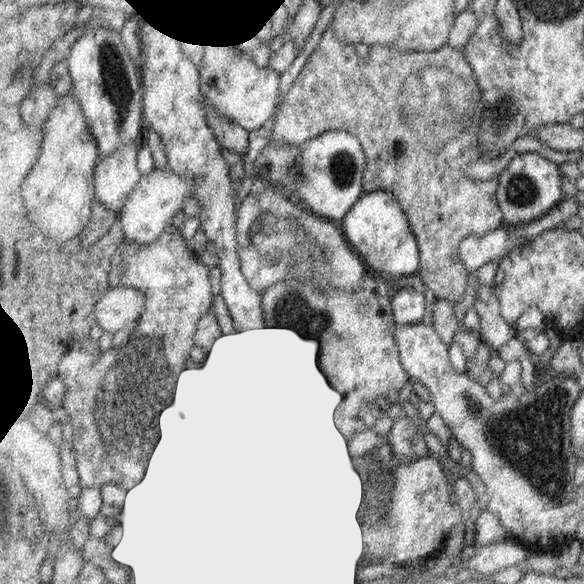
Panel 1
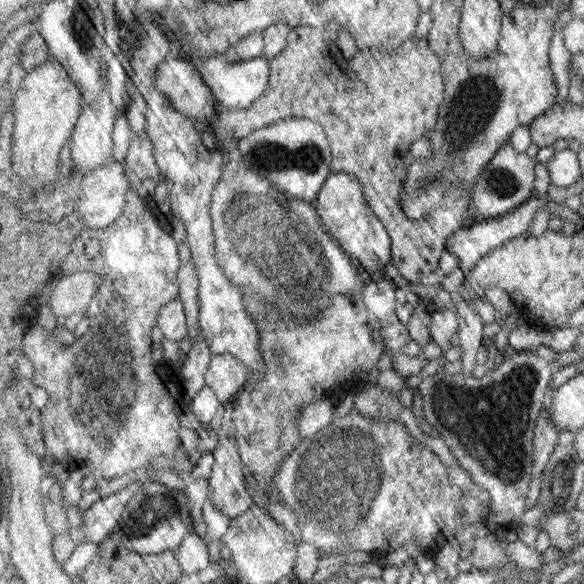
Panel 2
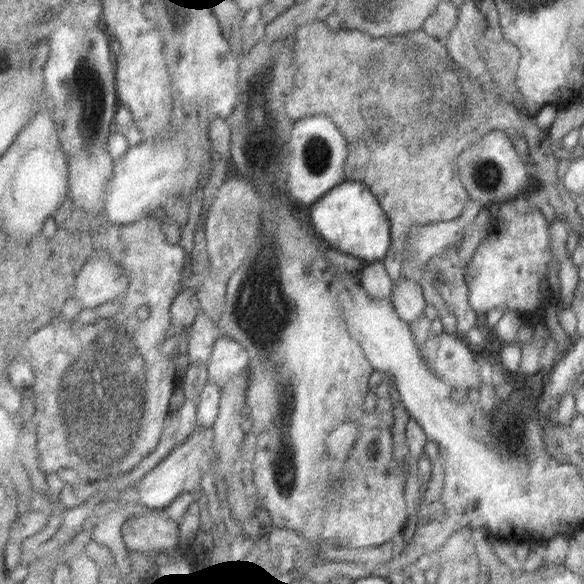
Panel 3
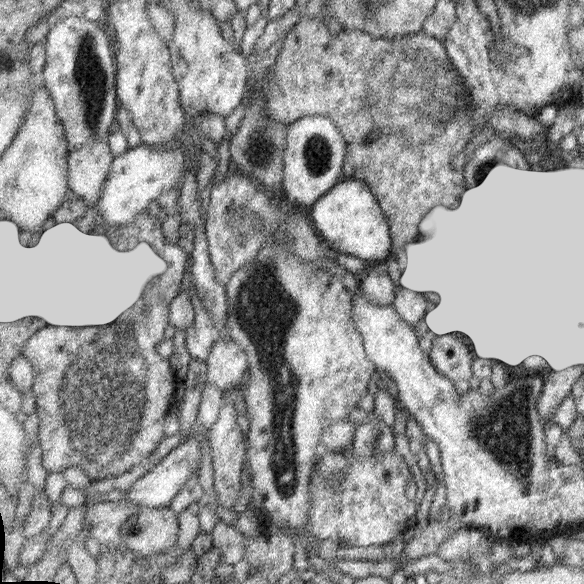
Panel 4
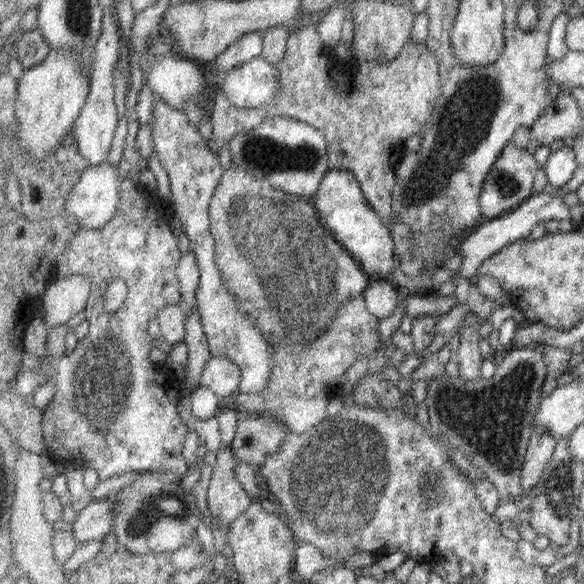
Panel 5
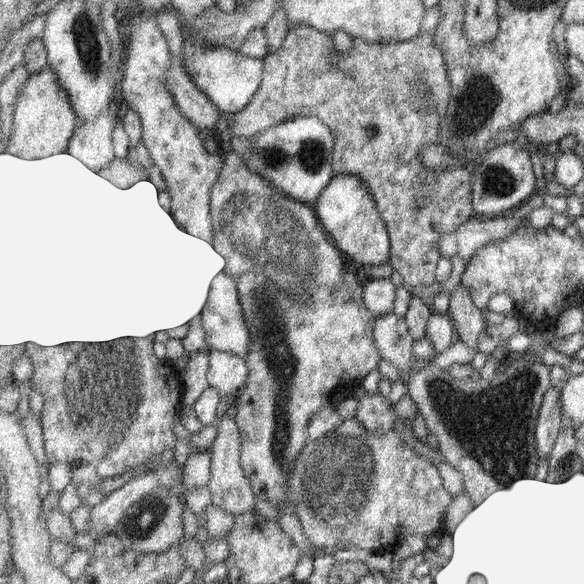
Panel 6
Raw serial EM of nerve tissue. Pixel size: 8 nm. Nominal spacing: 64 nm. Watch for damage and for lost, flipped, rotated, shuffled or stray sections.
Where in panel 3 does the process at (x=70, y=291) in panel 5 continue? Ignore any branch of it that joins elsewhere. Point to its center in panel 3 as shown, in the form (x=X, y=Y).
(x=102, y=280)

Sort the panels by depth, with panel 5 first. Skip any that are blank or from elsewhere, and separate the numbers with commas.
5, 2, 6, 1, 4, 3

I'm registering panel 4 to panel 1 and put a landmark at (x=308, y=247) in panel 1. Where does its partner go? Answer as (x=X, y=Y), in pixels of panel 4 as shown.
(x=280, y=232)

